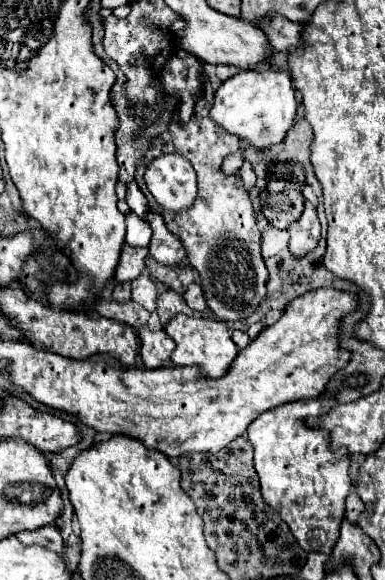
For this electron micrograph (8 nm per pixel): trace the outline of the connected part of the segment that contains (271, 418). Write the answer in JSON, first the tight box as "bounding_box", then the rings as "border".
{"bounding_box":[247,397,353,555],"border":[[[315,397],[315,399],[303,399],[303,401],[293,401],[283,403],[271,411],[261,413],[247,429],[249,441],[255,449],[255,471],[261,479],[261,493],[267,505],[279,511],[281,519],[289,525],[291,533],[299,541],[301,549],[317,551],[331,555],[337,539],[339,539],[339,529],[341,521],[345,517],[345,499],[353,487],[353,481],[349,477],[349,453],[345,449],[331,451],[329,449],[329,432],[321,428],[311,428],[305,425],[307,415],[323,415],[331,409],[331,403],[337,403],[333,397]]]}

